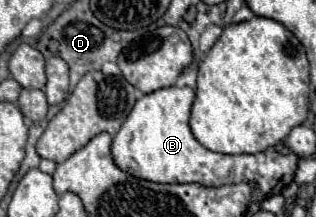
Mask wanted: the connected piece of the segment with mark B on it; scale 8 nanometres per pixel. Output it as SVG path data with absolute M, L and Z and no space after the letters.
M169 86L141 96L121 130L113 136L111 154L115 164L137 178L159 184L201 184L205 188L219 188L239 182L255 182L263 196L283 192L295 178L299 164L297 154L279 154L267 148L259 154L219 154L203 148L189 130L189 112L195 92L187 86Z

